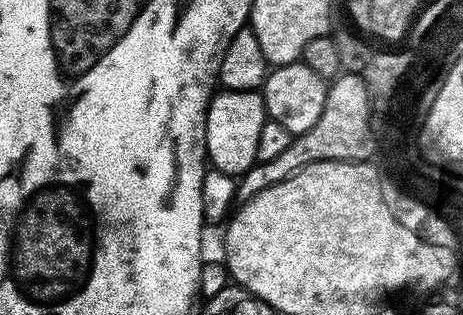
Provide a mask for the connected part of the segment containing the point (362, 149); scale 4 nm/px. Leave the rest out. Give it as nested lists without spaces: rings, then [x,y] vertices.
[[[344,72],[329,85],[326,104],[322,108],[322,116],[318,116],[318,124],[304,134],[295,135],[286,148],[275,160],[257,162],[246,173],[239,175],[236,184],[237,199],[253,198],[258,192],[266,192],[274,184],[297,174],[303,166],[315,162],[363,162],[371,159],[374,135],[370,125],[369,97],[364,86],[363,77],[356,72]]]

